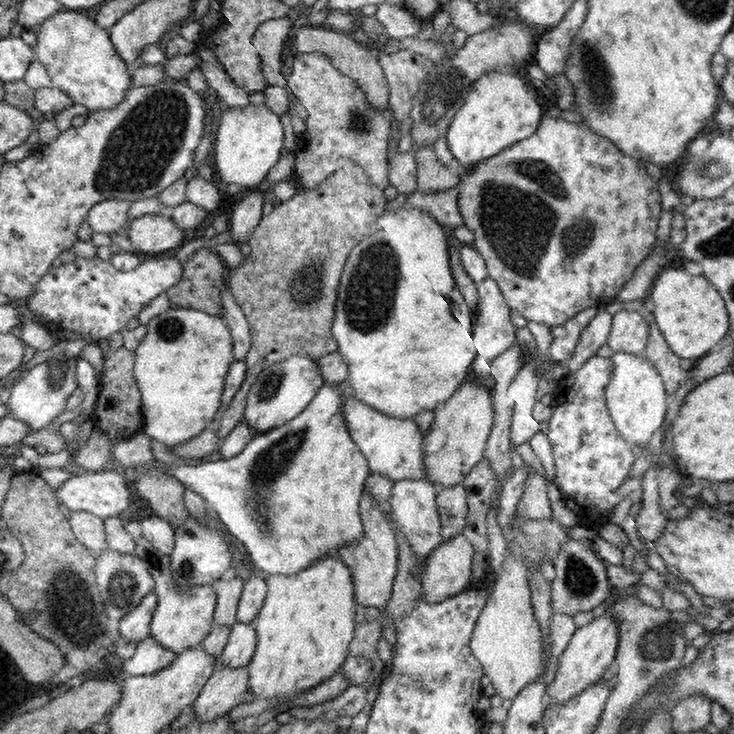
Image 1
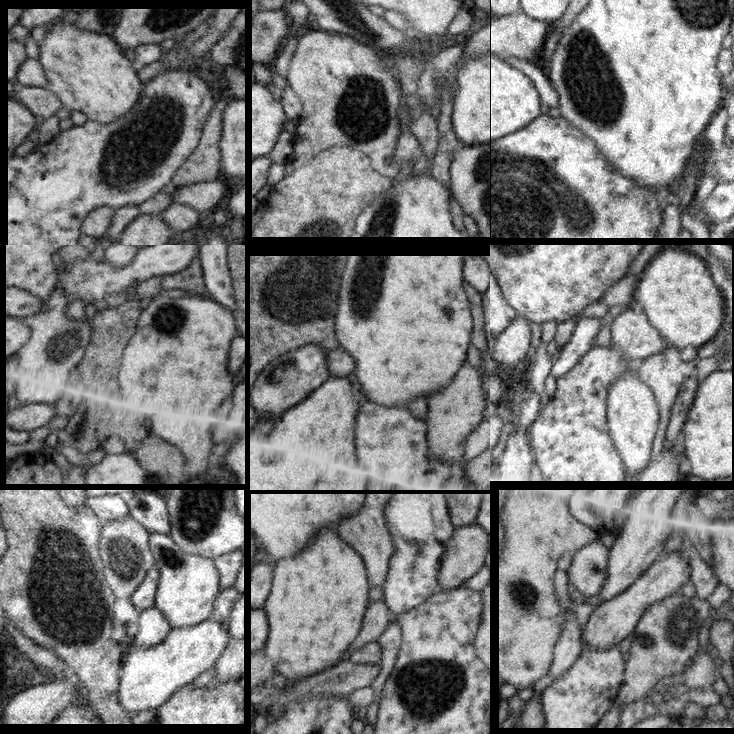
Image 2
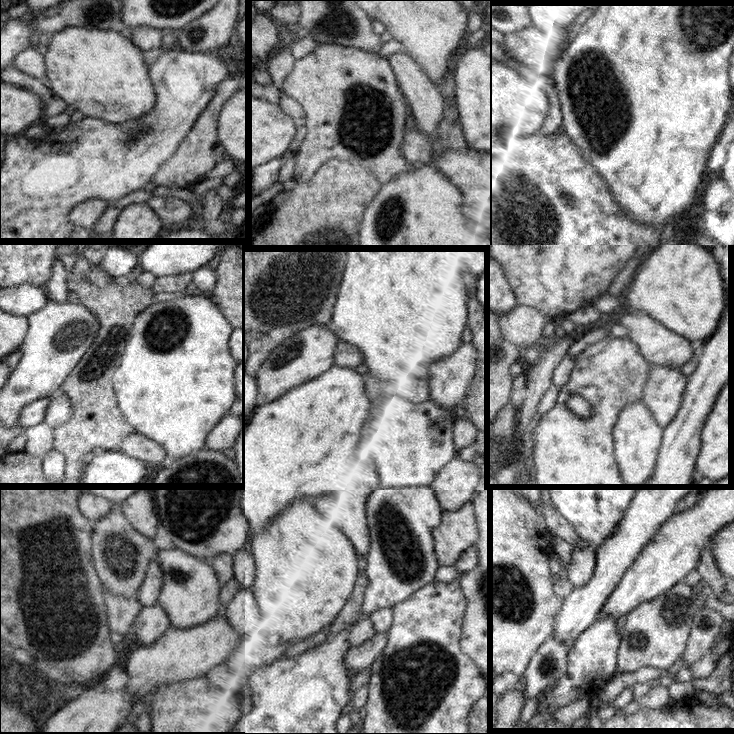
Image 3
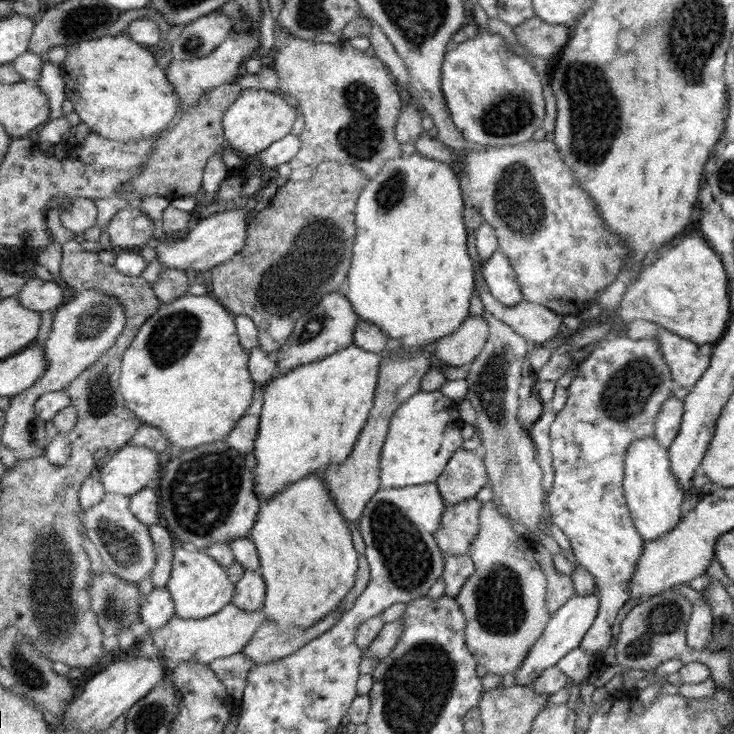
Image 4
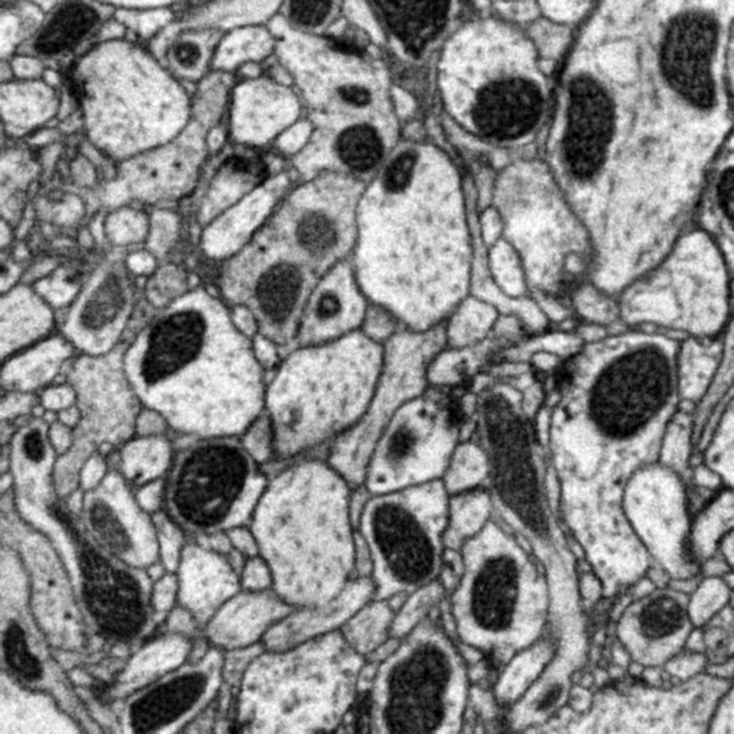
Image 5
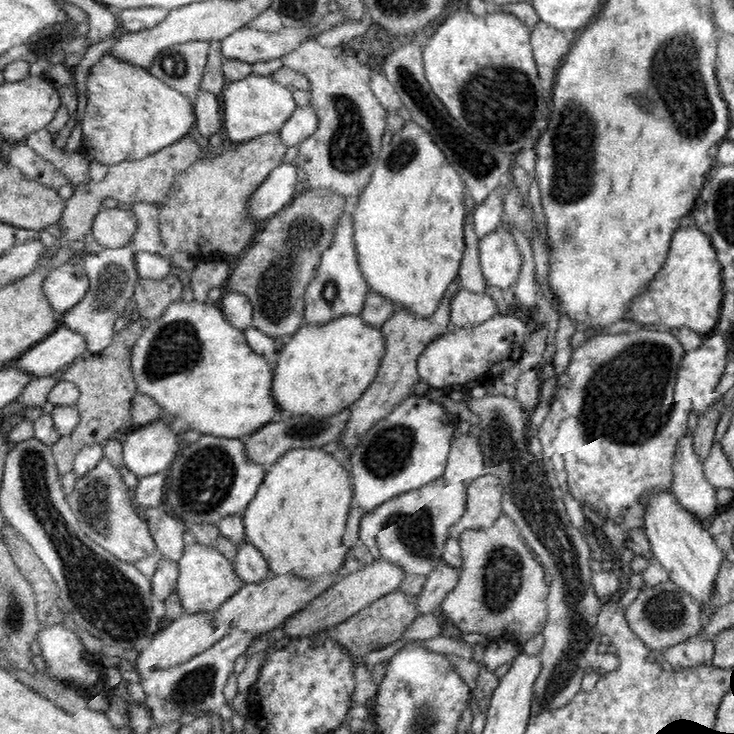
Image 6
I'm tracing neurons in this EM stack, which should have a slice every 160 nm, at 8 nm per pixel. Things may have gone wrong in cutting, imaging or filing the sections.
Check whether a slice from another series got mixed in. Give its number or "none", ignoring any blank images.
none

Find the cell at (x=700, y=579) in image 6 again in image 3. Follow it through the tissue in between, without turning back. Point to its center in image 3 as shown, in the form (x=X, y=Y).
(x=638, y=440)

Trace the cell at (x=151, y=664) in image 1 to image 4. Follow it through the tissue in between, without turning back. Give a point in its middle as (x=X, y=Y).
(x=158, y=607)

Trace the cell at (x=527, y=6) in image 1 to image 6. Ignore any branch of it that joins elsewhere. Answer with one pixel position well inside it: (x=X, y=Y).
(x=569, y=1)

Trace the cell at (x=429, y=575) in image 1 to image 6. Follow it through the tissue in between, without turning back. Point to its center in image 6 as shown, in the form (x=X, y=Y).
(x=485, y=497)

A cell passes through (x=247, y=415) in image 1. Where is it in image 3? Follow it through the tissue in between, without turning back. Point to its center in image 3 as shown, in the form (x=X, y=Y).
(x=310, y=353)

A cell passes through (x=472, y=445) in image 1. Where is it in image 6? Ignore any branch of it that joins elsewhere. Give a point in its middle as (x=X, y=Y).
(x=468, y=310)

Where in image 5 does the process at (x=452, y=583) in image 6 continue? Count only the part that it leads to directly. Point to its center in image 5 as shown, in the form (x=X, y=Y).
(x=417, y=607)

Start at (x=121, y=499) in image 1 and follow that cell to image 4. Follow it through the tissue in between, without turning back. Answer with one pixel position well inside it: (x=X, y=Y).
(x=132, y=467)

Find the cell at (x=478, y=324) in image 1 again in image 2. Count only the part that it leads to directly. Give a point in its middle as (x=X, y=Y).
(x=495, y=314)

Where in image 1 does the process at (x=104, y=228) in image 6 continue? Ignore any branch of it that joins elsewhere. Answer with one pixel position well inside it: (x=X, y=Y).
(x=156, y=233)

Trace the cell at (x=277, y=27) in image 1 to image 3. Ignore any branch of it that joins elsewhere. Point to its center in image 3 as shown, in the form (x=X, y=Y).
(x=262, y=40)

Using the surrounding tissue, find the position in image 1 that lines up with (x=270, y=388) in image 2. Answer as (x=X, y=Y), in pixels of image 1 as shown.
(x=276, y=384)

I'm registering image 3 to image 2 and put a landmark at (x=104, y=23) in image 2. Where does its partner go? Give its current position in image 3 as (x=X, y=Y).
(x=102, y=13)

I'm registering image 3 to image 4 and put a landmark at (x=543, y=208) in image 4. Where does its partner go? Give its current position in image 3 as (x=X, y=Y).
(x=547, y=210)

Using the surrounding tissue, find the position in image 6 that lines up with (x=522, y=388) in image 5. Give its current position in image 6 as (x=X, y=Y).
(x=514, y=392)

